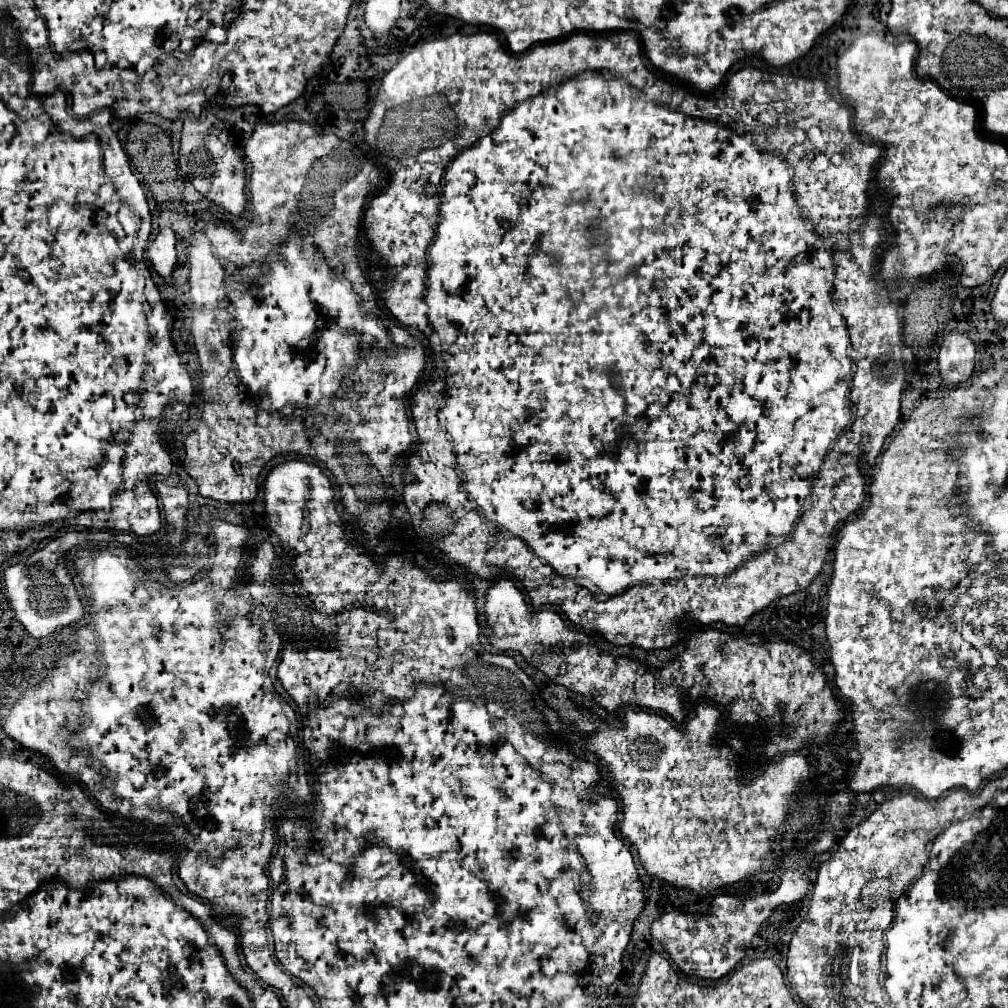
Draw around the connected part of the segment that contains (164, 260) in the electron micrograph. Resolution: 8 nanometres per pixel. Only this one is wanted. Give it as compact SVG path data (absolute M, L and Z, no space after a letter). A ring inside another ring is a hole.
M165 226L159 230L159 234L149 242L147 248L147 262L163 276L171 278L171 272L175 268L177 256L175 256L175 232Z

